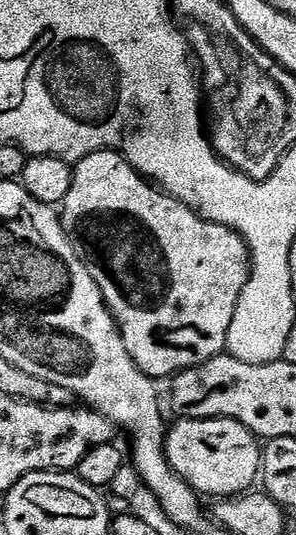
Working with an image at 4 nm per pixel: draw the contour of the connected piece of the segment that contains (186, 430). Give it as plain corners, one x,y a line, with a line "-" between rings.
178,418
169,425
166,433
166,461
172,466
172,470
184,482
188,482
188,486
192,486
195,492
201,494
203,497
214,496
213,498
229,498
231,496
241,496
253,489
259,483
260,473
262,471
262,449
263,445
260,443
259,437
254,433
249,432
240,422
235,420
187,420
185,418

